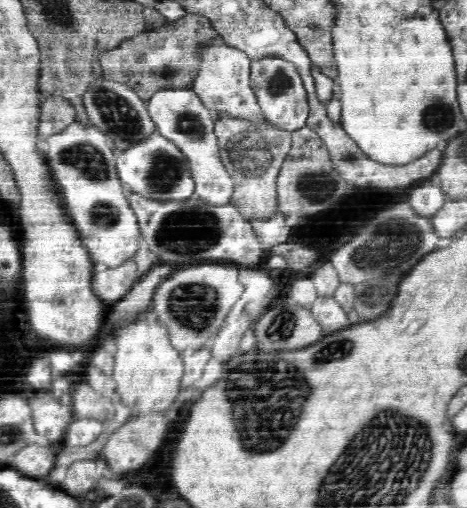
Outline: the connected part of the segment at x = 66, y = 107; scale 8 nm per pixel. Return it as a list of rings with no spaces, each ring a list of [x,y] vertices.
[[[38,91],[38,135],[40,140],[52,132],[74,123],[77,119],[77,108],[67,99],[56,94],[45,94]]]

